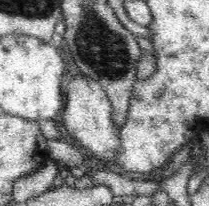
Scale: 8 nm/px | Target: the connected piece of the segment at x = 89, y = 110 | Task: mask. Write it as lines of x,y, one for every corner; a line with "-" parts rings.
77,74
72,78
67,91
66,106
62,119
70,138
79,146
84,146
91,156
98,160
112,160
116,156
116,150
120,148
120,125
112,119
112,105
107,92
95,80
90,80
85,74

